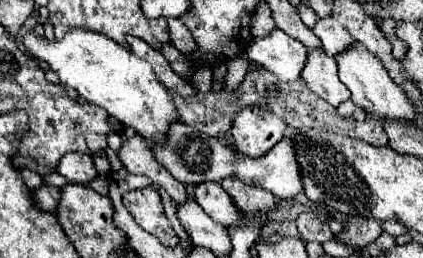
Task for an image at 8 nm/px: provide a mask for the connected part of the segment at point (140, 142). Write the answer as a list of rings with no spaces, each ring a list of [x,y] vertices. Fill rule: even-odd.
[[[132,136],[126,138],[126,142],[122,142],[122,146],[116,150],[116,156],[130,174],[148,176],[152,182],[162,186],[170,194],[170,198],[174,198],[174,202],[178,204],[186,202],[188,194],[184,184],[178,182],[162,164],[154,160],[148,146],[150,146],[148,140],[144,140],[142,136]]]

